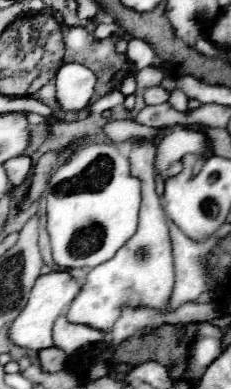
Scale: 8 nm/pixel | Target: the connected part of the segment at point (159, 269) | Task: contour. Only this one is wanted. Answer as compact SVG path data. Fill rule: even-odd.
M137 138L131 144L129 150L131 174L137 176L143 186L139 230L123 248L119 248L119 252L111 260L95 266L87 274L87 280L83 282L79 296L71 302L67 310L67 320L73 324L87 324L103 332L111 332L113 322L119 318L121 308L127 304L143 304L161 310L167 308L167 300L173 288L173 258L171 258L169 230L165 224L165 210L155 192L153 158L155 158L153 138ZM139 250L145 250L145 256L139 256Z

